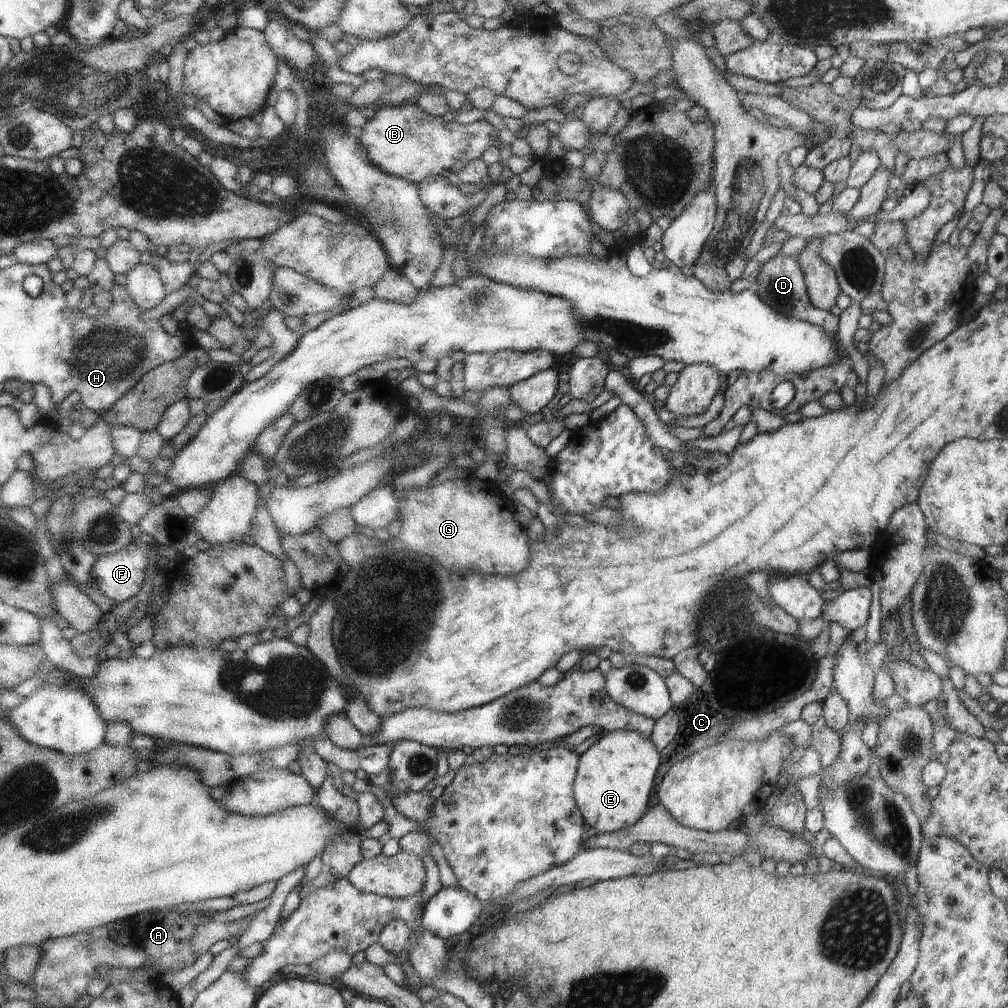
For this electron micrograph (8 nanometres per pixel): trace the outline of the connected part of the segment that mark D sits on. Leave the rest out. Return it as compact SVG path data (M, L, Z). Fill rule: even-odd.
M776 256L772 257L768 262L761 264L756 276L755 289L765 301L778 312L787 317L794 317L809 323L814 323L825 328L827 333L833 337L838 332L838 316L837 312L828 312L816 308L807 293L805 276L799 267L797 256Z

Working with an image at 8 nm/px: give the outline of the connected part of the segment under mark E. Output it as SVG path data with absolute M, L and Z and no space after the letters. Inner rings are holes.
M618 730L604 733L578 762L574 798L584 822L595 832L612 833L630 827L646 812L654 776L660 768L660 754L650 738L640 732Z

